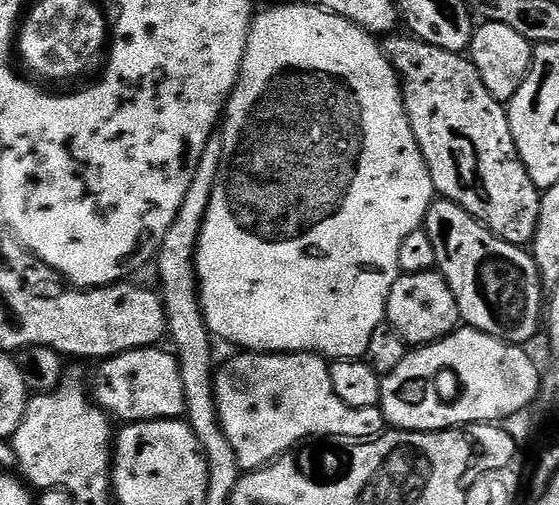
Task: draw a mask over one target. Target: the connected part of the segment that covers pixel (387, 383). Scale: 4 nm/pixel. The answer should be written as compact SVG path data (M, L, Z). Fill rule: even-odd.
M463 326L427 347L411 350L394 372L382 380L380 410L391 428L399 431L448 431L470 423L503 421L510 414L527 410L542 388L540 368L522 345L506 343L473 327Z

